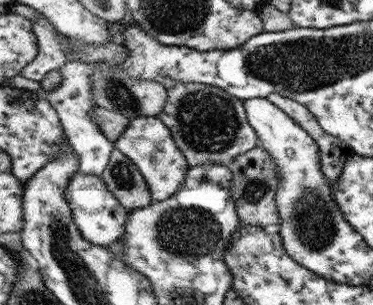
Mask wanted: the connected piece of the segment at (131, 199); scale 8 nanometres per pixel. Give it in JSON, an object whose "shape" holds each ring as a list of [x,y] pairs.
{"shape":[[[117,148],[111,152],[101,178],[119,203],[130,211],[147,207],[153,202],[146,178],[129,156]]]}

